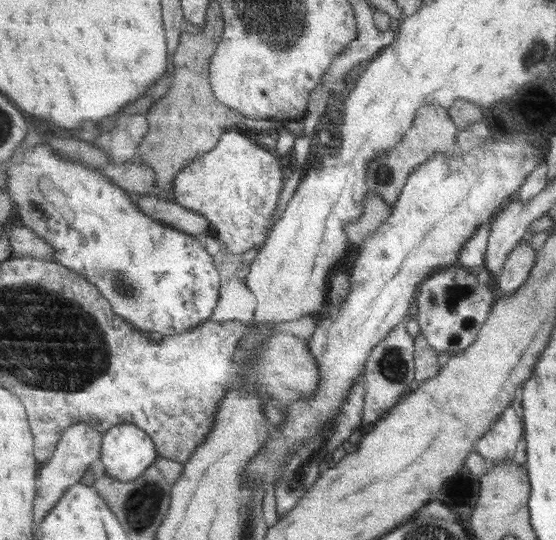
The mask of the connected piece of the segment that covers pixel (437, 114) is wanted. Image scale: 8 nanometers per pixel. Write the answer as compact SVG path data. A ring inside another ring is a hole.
M438 104L423 105L417 113L416 120L413 121L412 128L405 133L401 143L389 151L383 151L381 156L373 157L373 160L368 162L369 191L379 193L390 206L395 205L407 185L409 176L413 176L419 166L428 162L435 153L447 153L449 158L453 156L453 153L457 151L457 131L452 115L445 107Z

